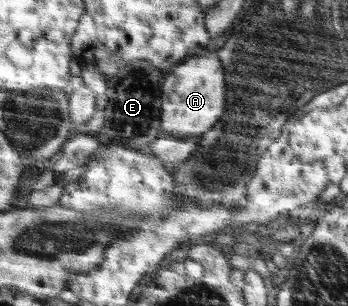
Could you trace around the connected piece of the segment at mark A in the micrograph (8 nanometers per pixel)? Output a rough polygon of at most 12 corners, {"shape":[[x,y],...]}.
{"shape":[[217,52],[189,57],[162,84],[161,130],[211,131],[227,77]]}

